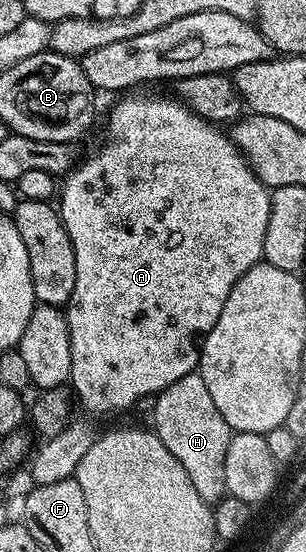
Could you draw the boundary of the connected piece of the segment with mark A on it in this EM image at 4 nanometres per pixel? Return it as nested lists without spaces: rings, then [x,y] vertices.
[[[127,93],[120,98],[123,100],[112,109],[107,119],[107,135],[111,140],[104,147],[97,148],[84,163],[82,160],[67,172],[57,195],[59,219],[69,233],[77,265],[77,281],[65,304],[71,342],[69,387],[78,406],[80,403],[95,415],[111,415],[114,411],[127,411],[131,406],[134,408],[142,398],[158,396],[159,392],[173,385],[173,381],[181,381],[181,377],[192,374],[198,368],[201,340],[209,334],[213,325],[217,325],[217,317],[221,317],[221,309],[225,309],[225,301],[233,285],[263,259],[265,225],[269,223],[271,208],[271,191],[252,173],[247,159],[231,140],[230,134],[222,135],[216,124],[202,119],[178,97],[170,99],[167,95],[135,94],[139,93]]]

